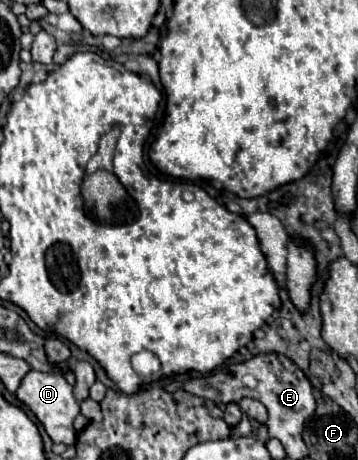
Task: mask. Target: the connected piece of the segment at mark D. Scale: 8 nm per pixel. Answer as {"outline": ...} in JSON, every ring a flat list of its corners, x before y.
{"outline":[[30,370,20,388,16,390,16,396,36,414,36,418,44,424,48,436,52,438,54,444,62,442,62,444,76,444,76,430,72,428,74,418,80,414,80,406,74,398,72,386,66,382,66,378,62,374,46,374,46,372,38,372,38,370]]}

